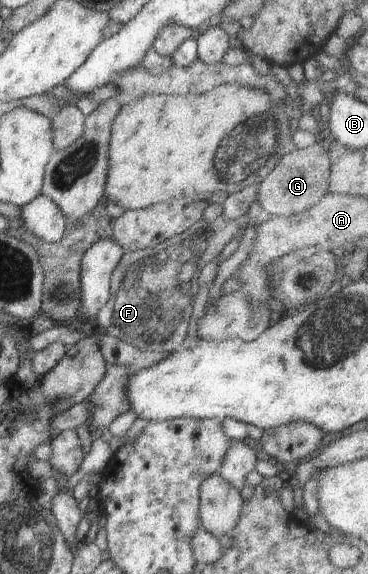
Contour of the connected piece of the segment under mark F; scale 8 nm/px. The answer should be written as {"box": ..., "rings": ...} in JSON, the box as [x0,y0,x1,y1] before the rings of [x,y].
{"box":[95,214,250,351],"rings":[[[248,214],[234,220],[223,215],[212,222],[200,219],[183,233],[157,244],[151,249],[125,252],[110,275],[110,296],[98,310],[95,327],[128,342],[141,351],[180,350],[186,338],[198,276],[210,260],[242,230],[250,227]]]}

